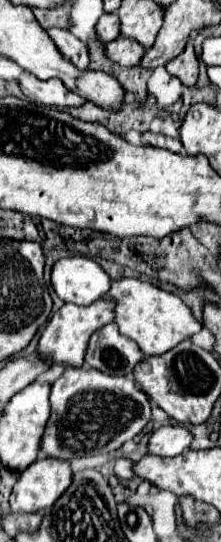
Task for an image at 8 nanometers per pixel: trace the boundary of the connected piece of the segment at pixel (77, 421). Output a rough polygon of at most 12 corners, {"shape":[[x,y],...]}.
{"shape":[[65,369],[41,449],[113,453],[153,403],[127,377]]}

